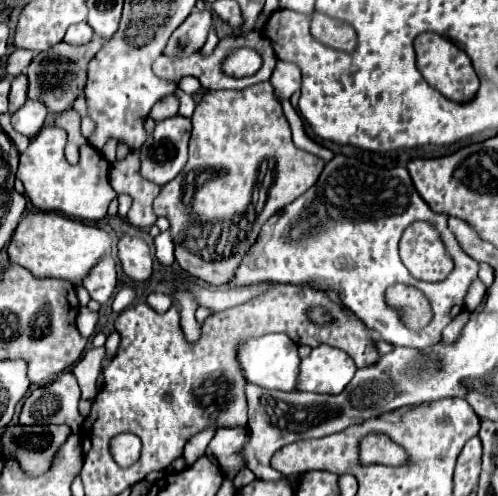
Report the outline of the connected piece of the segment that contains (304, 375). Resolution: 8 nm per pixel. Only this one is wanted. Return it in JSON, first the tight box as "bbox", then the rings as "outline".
{"bbox":[296,345,356,393],"outline":[[[320,345],[302,359],[296,391],[318,391],[318,393],[342,393],[356,373],[354,361],[340,349]]]}

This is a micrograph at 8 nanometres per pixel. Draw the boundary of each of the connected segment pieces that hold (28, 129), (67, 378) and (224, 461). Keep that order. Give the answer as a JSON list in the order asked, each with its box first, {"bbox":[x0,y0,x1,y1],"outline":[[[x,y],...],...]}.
[{"bbox":[12,101,46,137],"outline":[[[26,101],[14,115],[12,115],[12,127],[26,137],[34,137],[46,119],[46,107],[40,101]]]},{"bbox":[22,371,84,434],"outline":[[[64,371],[60,379],[38,387],[24,401],[22,425],[50,425],[66,423],[72,433],[78,434],[84,419],[79,413],[80,387],[72,371]]]},{"bbox":[206,427,248,479],"outline":[[[220,427],[206,449],[206,457],[234,479],[238,471],[246,469],[244,447],[248,445],[247,427]]]}]

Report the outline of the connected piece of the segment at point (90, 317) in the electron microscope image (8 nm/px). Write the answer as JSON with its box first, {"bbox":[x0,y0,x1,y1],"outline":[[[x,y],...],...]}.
{"bbox":[76,307,98,337],"outline":[[[82,307],[80,313],[78,313],[78,321],[76,321],[80,335],[82,335],[82,337],[90,337],[90,335],[94,333],[96,321],[98,321],[98,313],[92,313],[92,311],[88,311],[86,307]]]}

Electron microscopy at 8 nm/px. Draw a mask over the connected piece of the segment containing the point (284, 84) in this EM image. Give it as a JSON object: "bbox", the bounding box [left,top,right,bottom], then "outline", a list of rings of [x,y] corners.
{"bbox":[270,61,300,99],"outline":[[[278,61],[276,69],[270,77],[270,83],[274,85],[278,99],[290,97],[294,91],[300,89],[300,67],[296,67],[296,63]]]}

